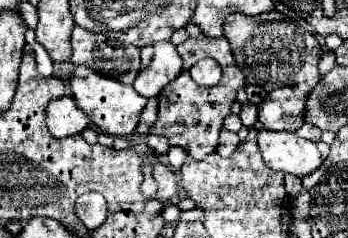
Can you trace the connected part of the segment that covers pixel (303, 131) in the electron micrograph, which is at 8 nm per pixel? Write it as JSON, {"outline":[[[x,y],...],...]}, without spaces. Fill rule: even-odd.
{"outline":[[[303,124],[297,132],[295,132],[297,136],[301,136],[301,138],[307,138],[307,140],[313,140],[313,142],[317,142],[319,138],[321,138],[321,130],[317,130],[317,126],[313,126],[313,124]]]}

